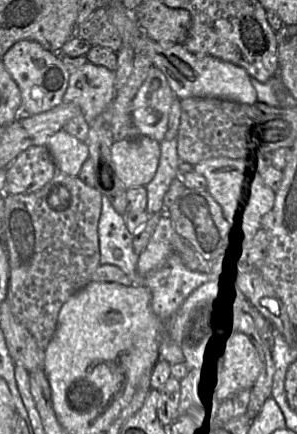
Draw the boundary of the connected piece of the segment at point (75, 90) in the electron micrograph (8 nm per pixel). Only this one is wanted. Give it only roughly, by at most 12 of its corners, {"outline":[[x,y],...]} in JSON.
{"outline":[[87,62],[71,72],[63,102],[90,124],[116,95],[115,71]]}

